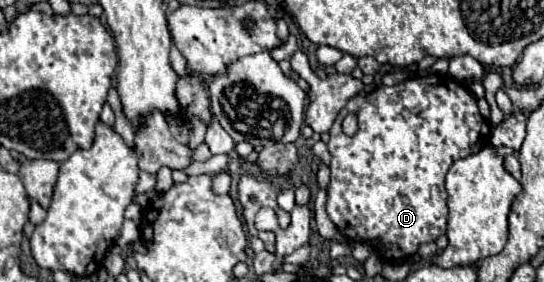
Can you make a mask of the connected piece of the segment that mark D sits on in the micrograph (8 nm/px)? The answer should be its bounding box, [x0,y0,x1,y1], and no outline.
[326,74,490,264]

